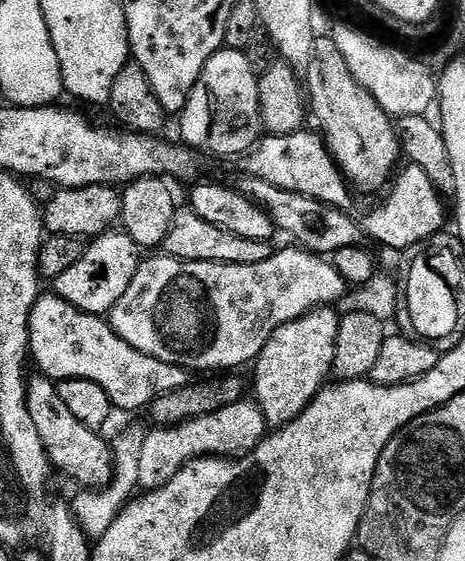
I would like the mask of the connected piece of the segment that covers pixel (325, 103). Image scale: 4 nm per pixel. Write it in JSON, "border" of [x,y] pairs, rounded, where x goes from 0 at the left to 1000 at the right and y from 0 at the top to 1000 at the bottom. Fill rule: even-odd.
{"border":[[[680,64],[673,105],[656,125],[656,164],[665,182],[667,207],[675,214],[677,209],[686,214],[684,235],[701,251],[703,267],[712,271],[716,285],[729,292],[738,314],[770,342],[774,337],[781,344],[819,342],[817,346],[822,346],[843,328],[854,308],[854,296],[862,287],[854,223],[845,210],[824,196],[819,184],[811,184],[811,176],[802,176],[802,169],[794,169],[794,162],[785,162],[785,155],[776,155],[776,148],[768,148],[768,141],[759,141],[759,134],[742,112],[742,103],[735,102],[733,91],[725,91],[718,64]]]}

